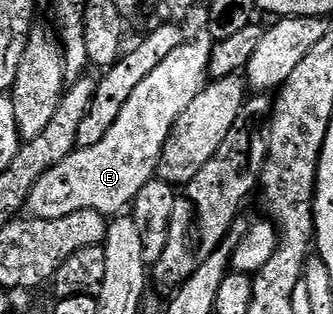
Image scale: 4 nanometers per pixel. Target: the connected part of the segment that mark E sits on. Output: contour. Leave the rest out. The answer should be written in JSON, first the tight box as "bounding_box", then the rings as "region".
{"bounding_box":[27,37,214,216],"region":[[[204,37],[197,41],[189,39],[174,47],[174,51],[134,87],[134,95],[130,95],[126,107],[122,107],[122,115],[118,115],[114,127],[106,131],[102,140],[77,148],[38,179],[28,197],[27,208],[41,216],[60,216],[83,209],[98,209],[108,215],[127,210],[124,208],[139,198],[142,187],[157,176],[156,168],[161,168],[177,119],[210,80],[214,45]]]}

